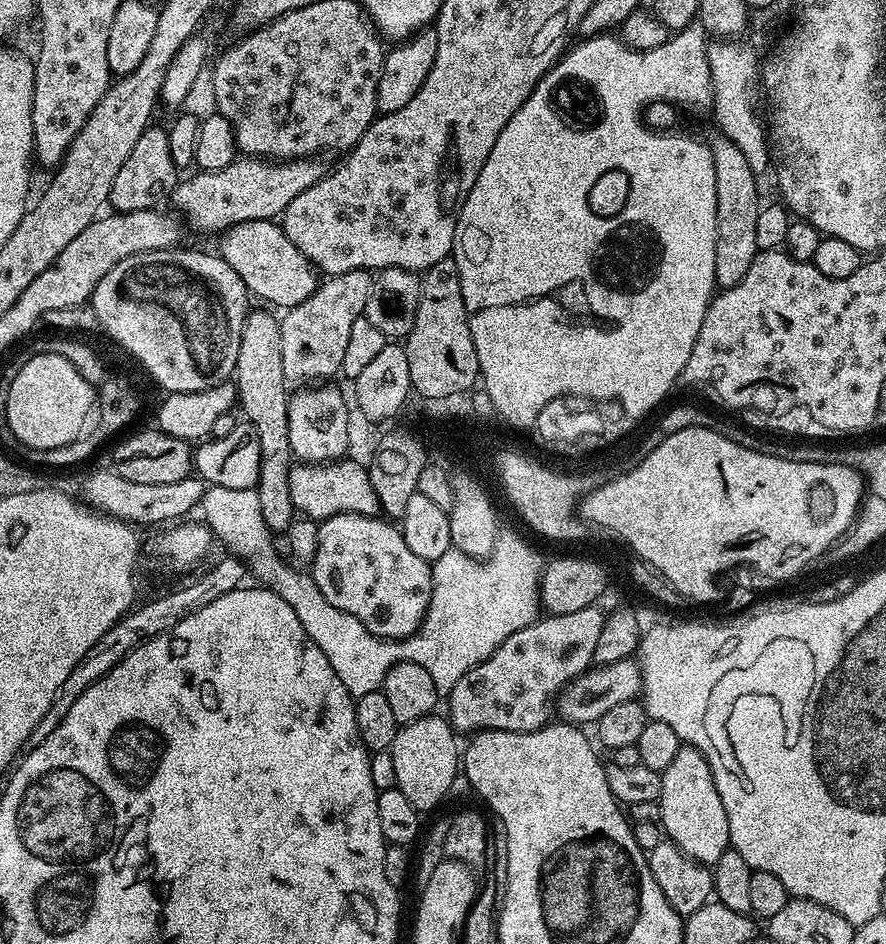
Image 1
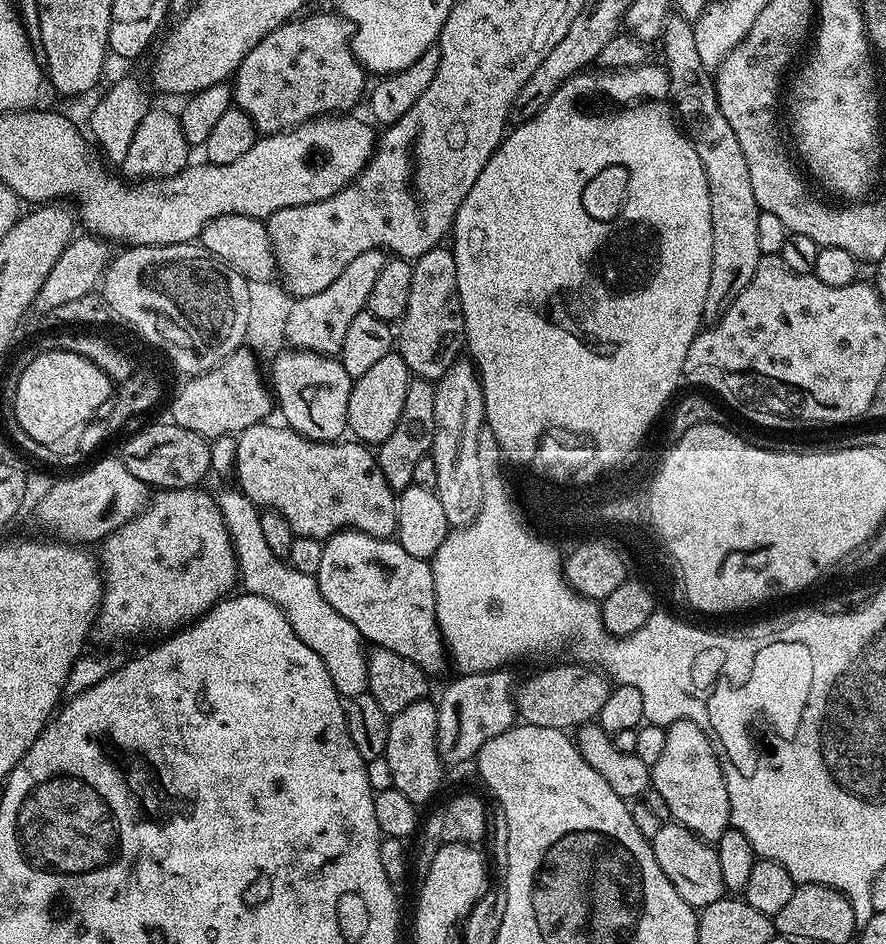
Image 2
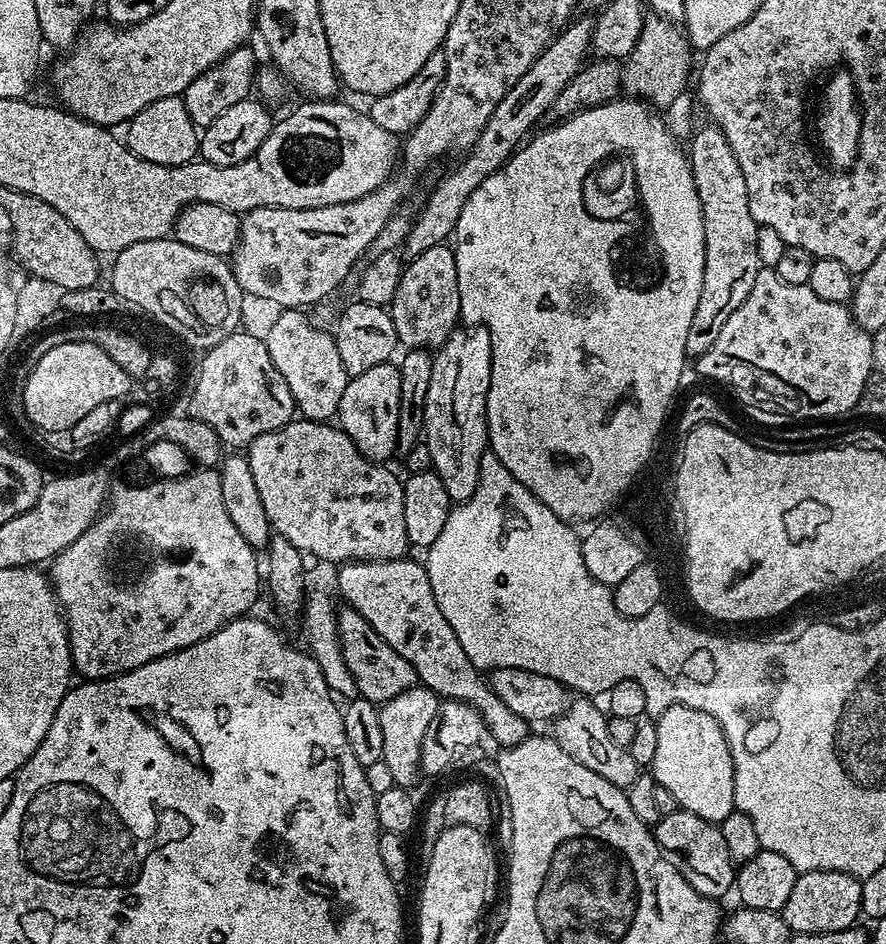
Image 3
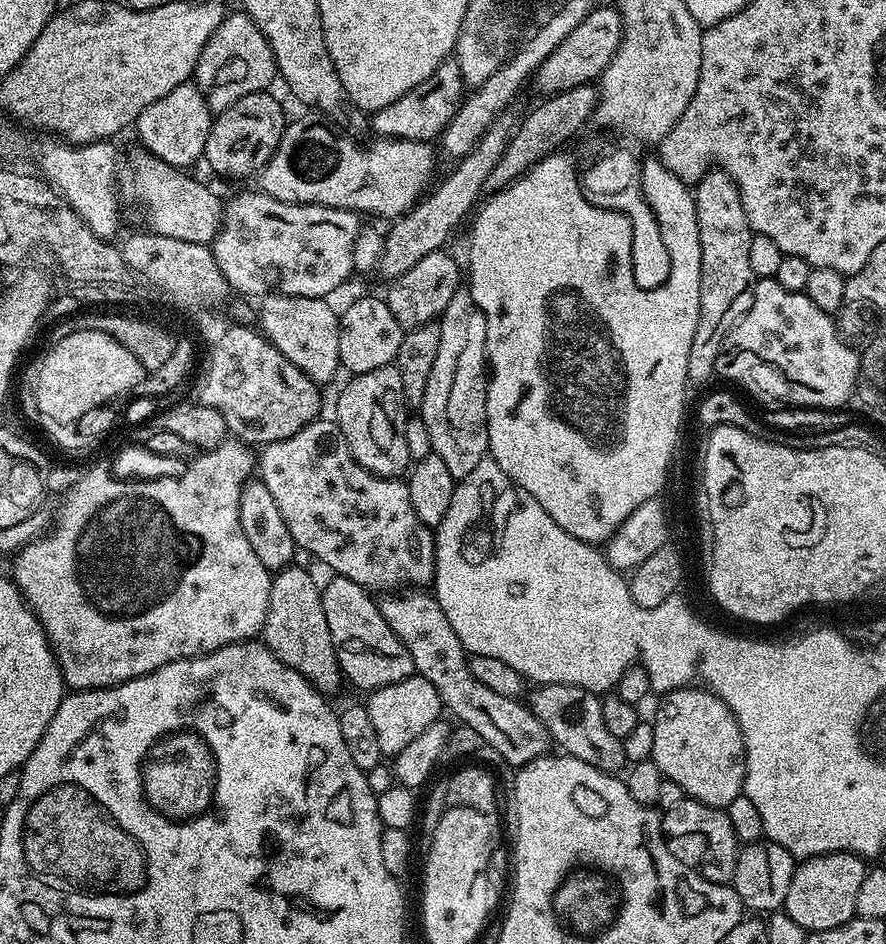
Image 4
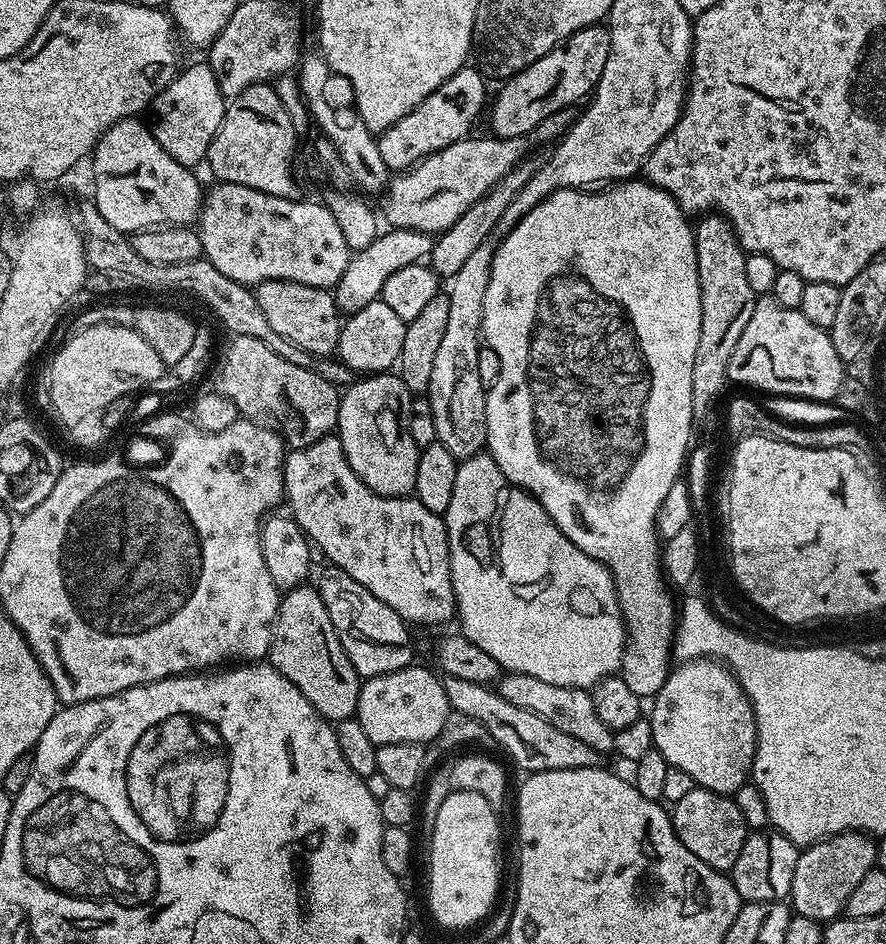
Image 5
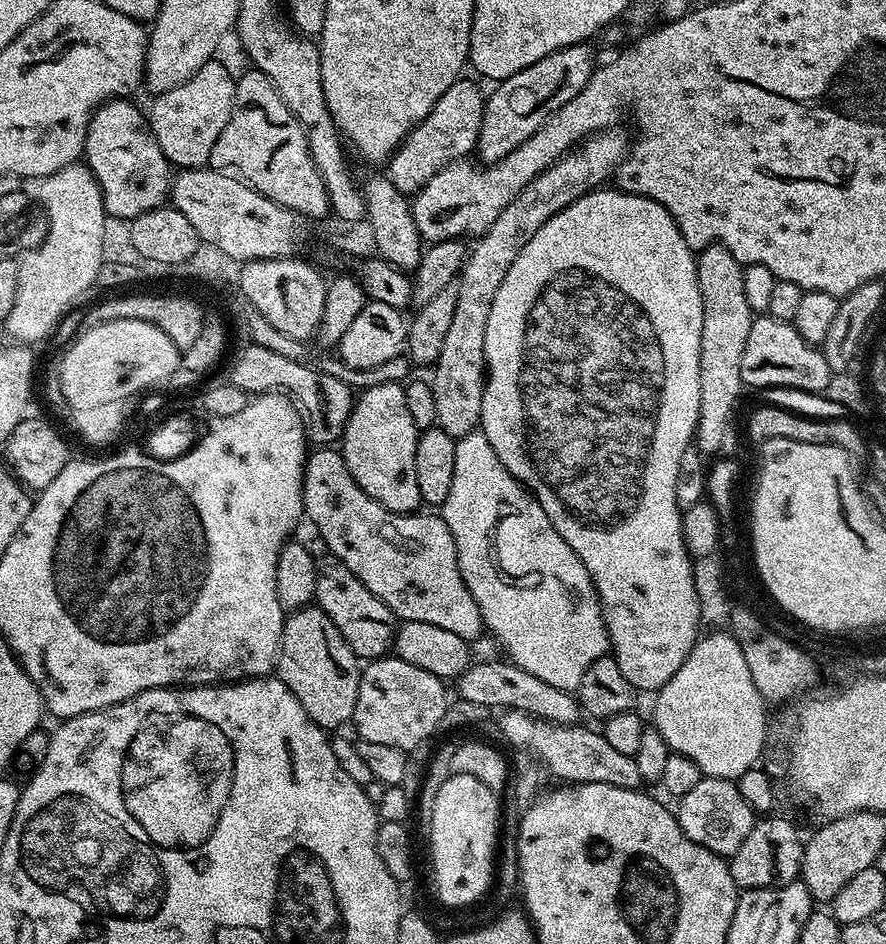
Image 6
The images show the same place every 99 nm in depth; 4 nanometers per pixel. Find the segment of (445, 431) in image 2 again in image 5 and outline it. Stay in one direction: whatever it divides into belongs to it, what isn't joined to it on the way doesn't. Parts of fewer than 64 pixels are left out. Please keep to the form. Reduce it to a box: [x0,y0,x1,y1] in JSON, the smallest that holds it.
[426,242,493,462]

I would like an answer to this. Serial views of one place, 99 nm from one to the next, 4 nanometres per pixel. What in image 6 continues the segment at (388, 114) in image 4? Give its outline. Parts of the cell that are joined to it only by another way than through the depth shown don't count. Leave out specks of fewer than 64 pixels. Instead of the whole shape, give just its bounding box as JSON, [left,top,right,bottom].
[386,78,486,197]

